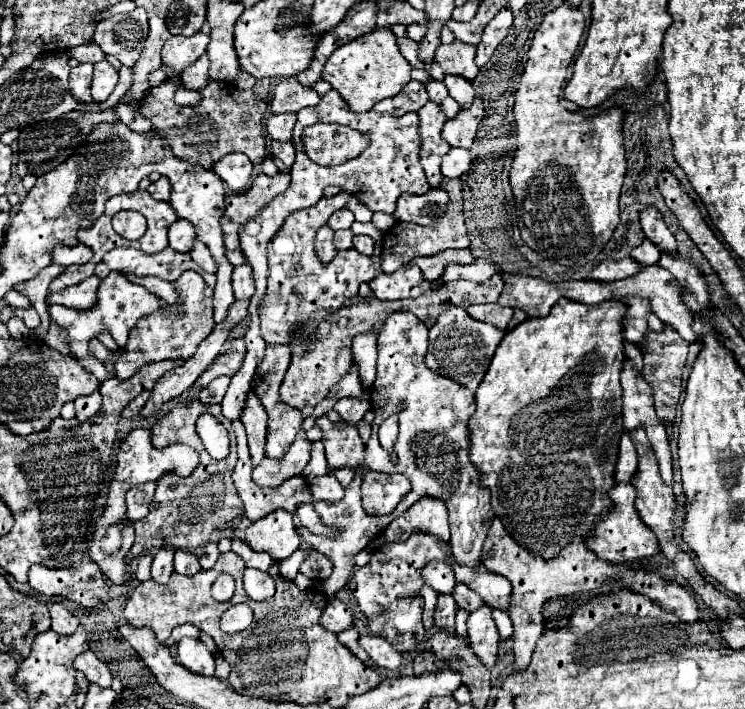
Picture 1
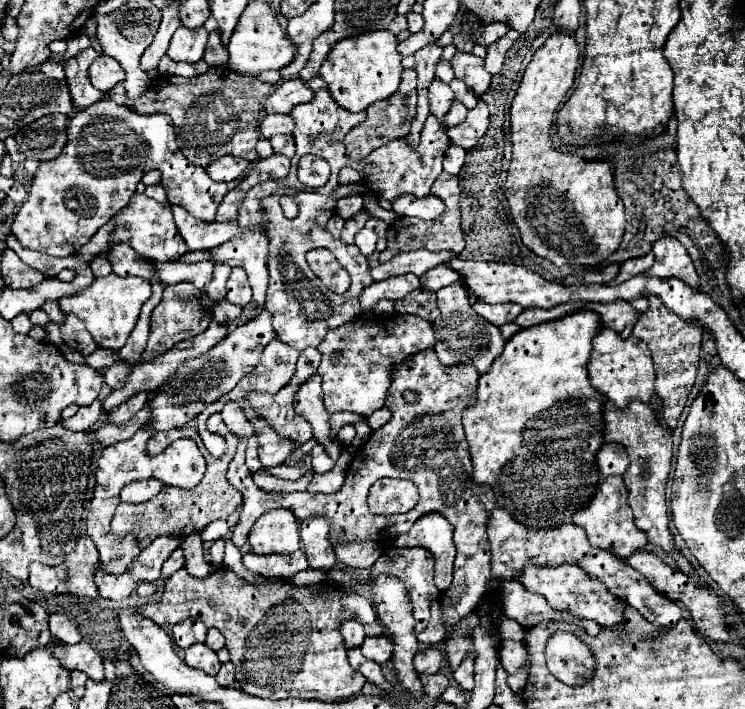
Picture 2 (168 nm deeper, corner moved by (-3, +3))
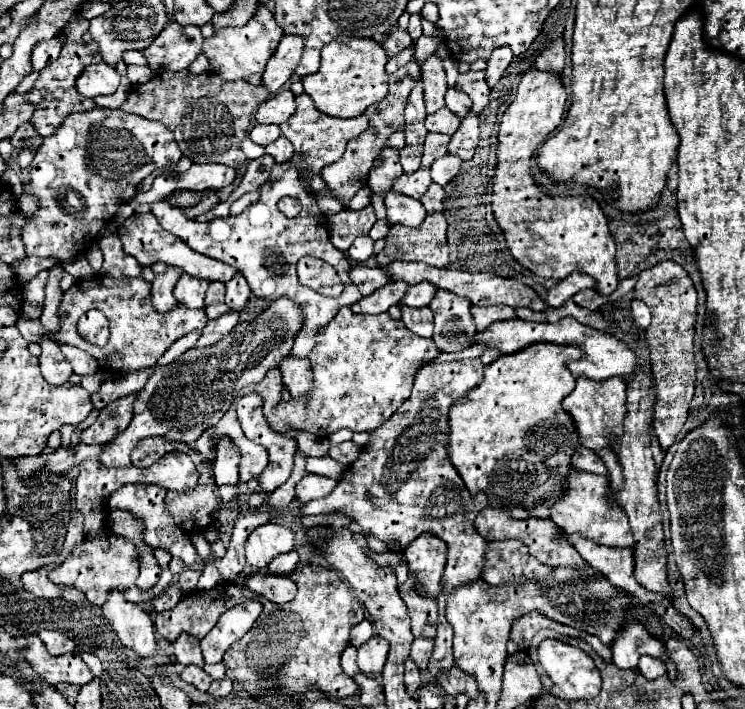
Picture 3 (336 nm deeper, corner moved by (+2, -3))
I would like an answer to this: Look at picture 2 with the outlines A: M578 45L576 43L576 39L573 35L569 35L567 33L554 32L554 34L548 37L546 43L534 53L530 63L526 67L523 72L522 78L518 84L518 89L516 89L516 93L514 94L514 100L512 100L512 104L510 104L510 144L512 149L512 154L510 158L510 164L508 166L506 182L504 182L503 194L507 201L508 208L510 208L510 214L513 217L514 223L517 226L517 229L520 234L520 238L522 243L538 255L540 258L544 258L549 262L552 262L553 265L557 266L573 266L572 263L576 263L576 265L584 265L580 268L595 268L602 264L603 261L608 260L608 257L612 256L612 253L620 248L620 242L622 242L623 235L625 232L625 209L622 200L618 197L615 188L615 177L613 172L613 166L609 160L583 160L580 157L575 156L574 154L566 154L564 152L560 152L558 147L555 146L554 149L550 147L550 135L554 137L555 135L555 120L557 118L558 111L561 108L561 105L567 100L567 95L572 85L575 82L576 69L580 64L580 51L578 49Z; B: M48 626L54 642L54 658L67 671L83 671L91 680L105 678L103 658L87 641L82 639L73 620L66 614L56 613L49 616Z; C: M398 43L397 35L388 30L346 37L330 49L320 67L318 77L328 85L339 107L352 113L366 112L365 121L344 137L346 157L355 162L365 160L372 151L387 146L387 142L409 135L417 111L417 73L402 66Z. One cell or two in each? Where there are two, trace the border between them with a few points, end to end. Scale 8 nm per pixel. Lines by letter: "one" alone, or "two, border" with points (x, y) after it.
A: one
B: two, border (83, 640), (73, 644), (56, 643)
C: two, border (404, 69), (401, 71), (399, 84), (393, 93), (386, 98), (372, 102), (365, 110)

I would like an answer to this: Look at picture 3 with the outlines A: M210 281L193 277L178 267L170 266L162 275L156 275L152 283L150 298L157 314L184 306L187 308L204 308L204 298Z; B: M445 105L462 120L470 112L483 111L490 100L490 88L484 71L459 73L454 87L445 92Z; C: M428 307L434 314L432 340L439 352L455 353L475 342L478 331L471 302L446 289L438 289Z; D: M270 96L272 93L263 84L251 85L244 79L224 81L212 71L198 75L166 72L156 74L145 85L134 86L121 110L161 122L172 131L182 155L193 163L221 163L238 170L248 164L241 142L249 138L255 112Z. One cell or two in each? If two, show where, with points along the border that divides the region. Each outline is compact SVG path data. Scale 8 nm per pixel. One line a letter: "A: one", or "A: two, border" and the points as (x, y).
A: two, border (183, 272), (172, 286), (172, 295), (180, 305)
B: two, border (453, 88), (462, 90), (470, 98), (471, 111)
C: one
D: one

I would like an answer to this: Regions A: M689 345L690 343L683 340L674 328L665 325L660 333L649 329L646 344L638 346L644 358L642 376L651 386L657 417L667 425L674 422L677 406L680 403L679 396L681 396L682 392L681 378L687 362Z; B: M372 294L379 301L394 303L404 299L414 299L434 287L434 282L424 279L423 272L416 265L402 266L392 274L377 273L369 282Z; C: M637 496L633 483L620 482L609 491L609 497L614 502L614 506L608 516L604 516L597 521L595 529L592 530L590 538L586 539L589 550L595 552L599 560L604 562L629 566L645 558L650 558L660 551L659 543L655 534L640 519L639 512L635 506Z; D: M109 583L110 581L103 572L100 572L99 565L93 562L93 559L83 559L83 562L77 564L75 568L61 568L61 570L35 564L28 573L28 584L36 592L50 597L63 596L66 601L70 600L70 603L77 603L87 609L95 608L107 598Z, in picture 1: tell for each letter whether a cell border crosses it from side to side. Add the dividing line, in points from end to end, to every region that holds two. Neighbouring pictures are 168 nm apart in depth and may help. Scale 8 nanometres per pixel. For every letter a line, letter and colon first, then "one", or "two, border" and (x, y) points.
A: one
B: one
C: one
D: one

